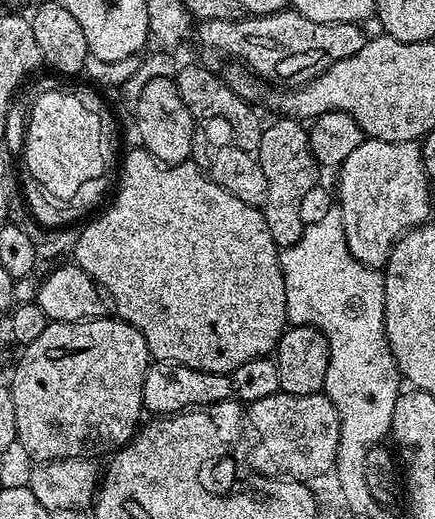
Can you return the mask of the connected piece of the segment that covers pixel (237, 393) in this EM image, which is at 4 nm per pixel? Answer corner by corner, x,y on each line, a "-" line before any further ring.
270,358
244,362
244,366
240,366
235,372
229,374
197,372
194,368
183,364
154,362
151,363
144,378
142,407
147,413
154,412
150,414
158,418
175,416
178,412
185,412
191,408
215,404
231,398
239,402
268,398
268,394
276,394
280,391
279,382
278,365

